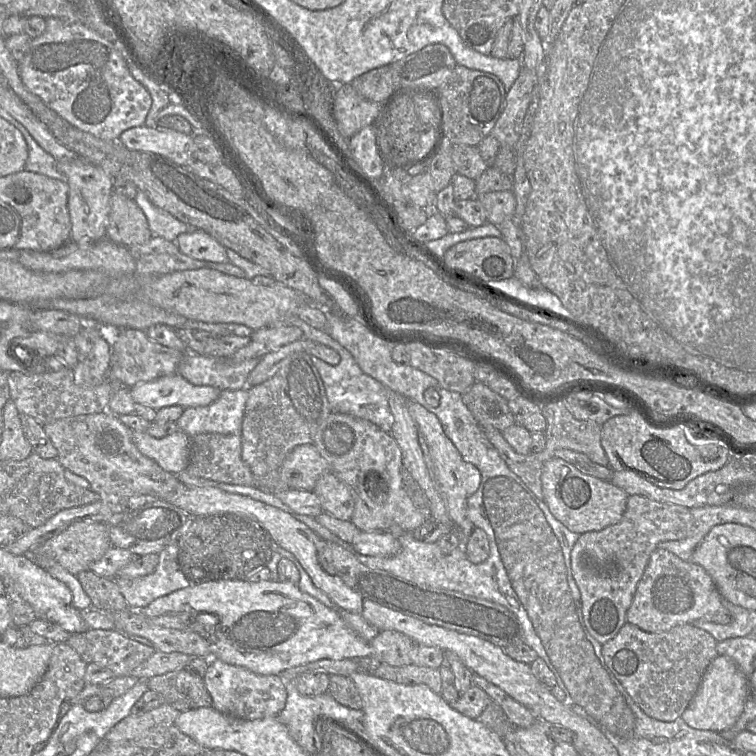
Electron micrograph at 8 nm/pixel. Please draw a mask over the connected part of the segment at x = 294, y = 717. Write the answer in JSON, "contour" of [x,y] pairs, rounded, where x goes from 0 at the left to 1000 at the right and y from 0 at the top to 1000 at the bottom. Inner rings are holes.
{"contour":[[[390,898],[378,899],[377,910],[378,931],[366,951],[378,960],[384,975],[406,995],[414,989],[414,952],[418,947],[426,944],[456,955],[479,955],[479,939],[451,933],[434,915],[402,921],[394,914]]]}

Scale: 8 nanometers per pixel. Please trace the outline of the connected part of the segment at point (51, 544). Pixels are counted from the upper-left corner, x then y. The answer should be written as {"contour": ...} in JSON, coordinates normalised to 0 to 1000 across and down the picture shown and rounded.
{"contour":[[[127,689],[99,690],[79,706],[61,714],[38,734],[46,741],[46,734],[63,734],[86,751],[91,758],[103,761],[118,754],[119,747],[135,738],[147,724],[144,704],[139,692]]]}

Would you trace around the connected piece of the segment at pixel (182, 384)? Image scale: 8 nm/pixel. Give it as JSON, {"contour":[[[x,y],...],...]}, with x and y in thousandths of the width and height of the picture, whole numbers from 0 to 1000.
{"contour":[[[235,493],[214,497],[204,504],[183,505],[172,517],[179,532],[208,544],[230,536],[243,541],[274,537],[292,520],[280,511],[259,511]]]}

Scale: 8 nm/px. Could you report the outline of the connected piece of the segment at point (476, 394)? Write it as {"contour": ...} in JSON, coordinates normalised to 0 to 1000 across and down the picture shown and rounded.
{"contour":[[[628,504],[611,521],[611,528],[634,562],[649,562],[664,571],[683,561],[672,529],[642,507]]]}

